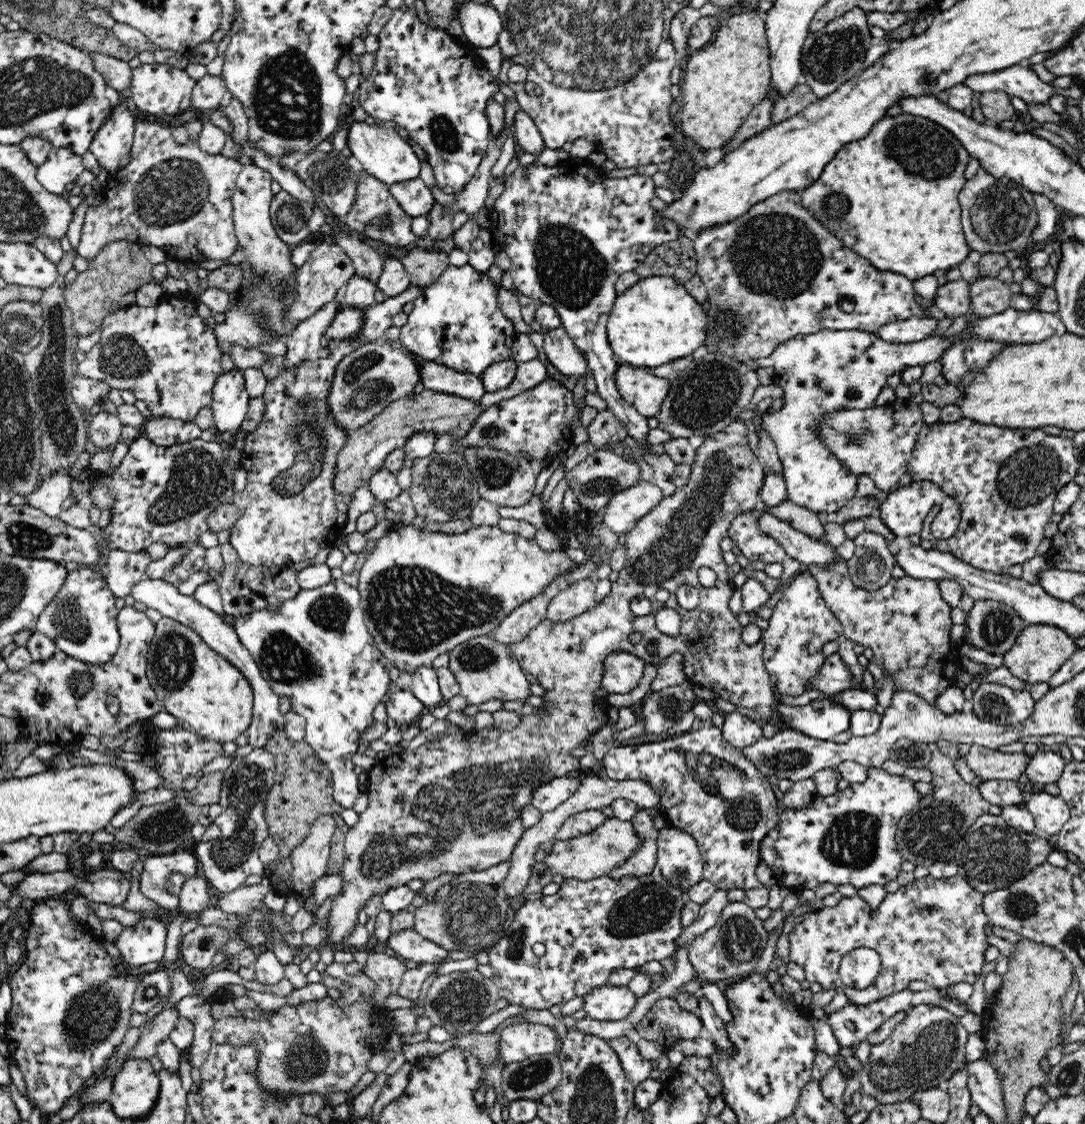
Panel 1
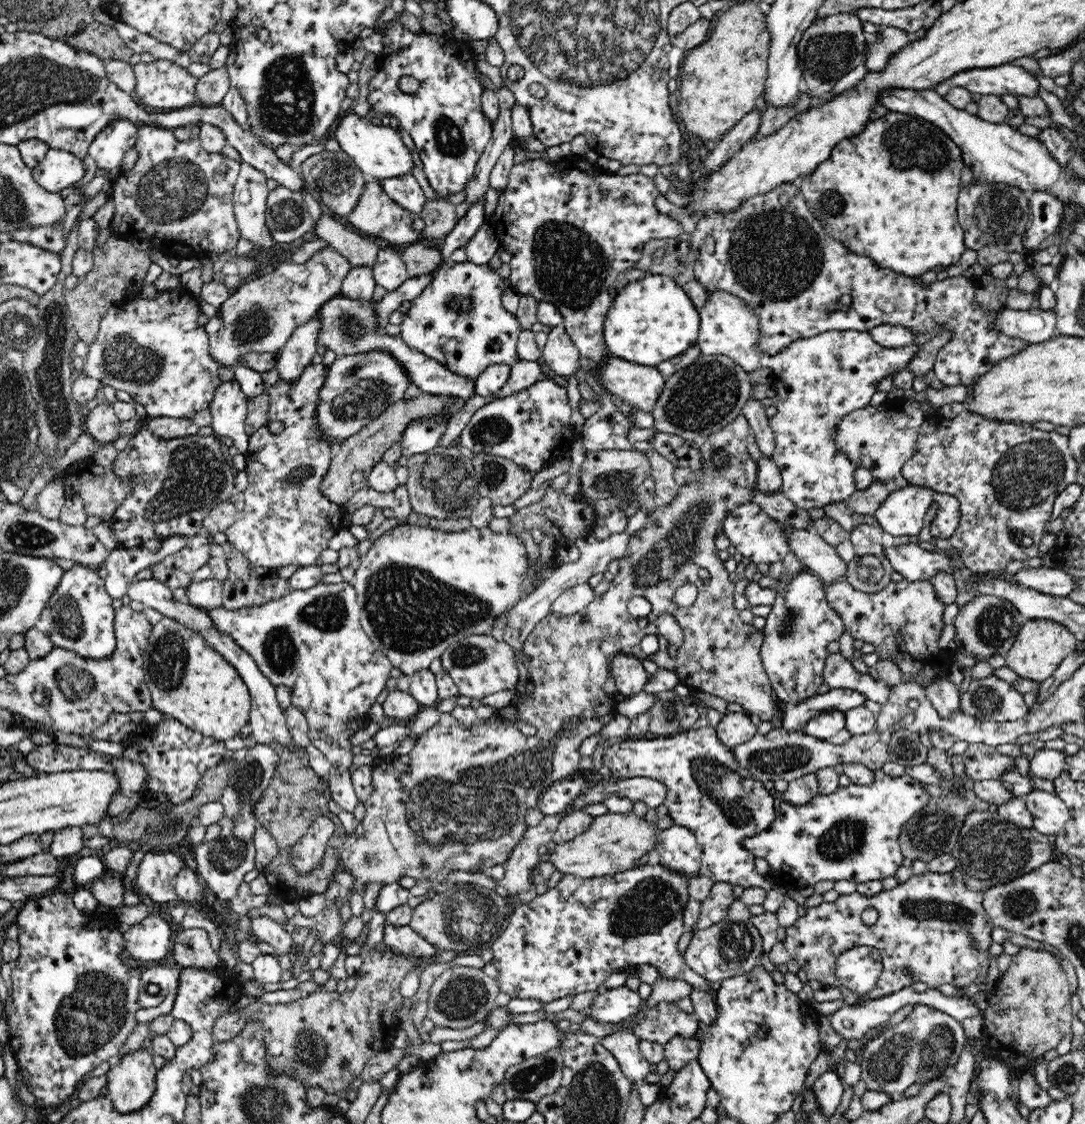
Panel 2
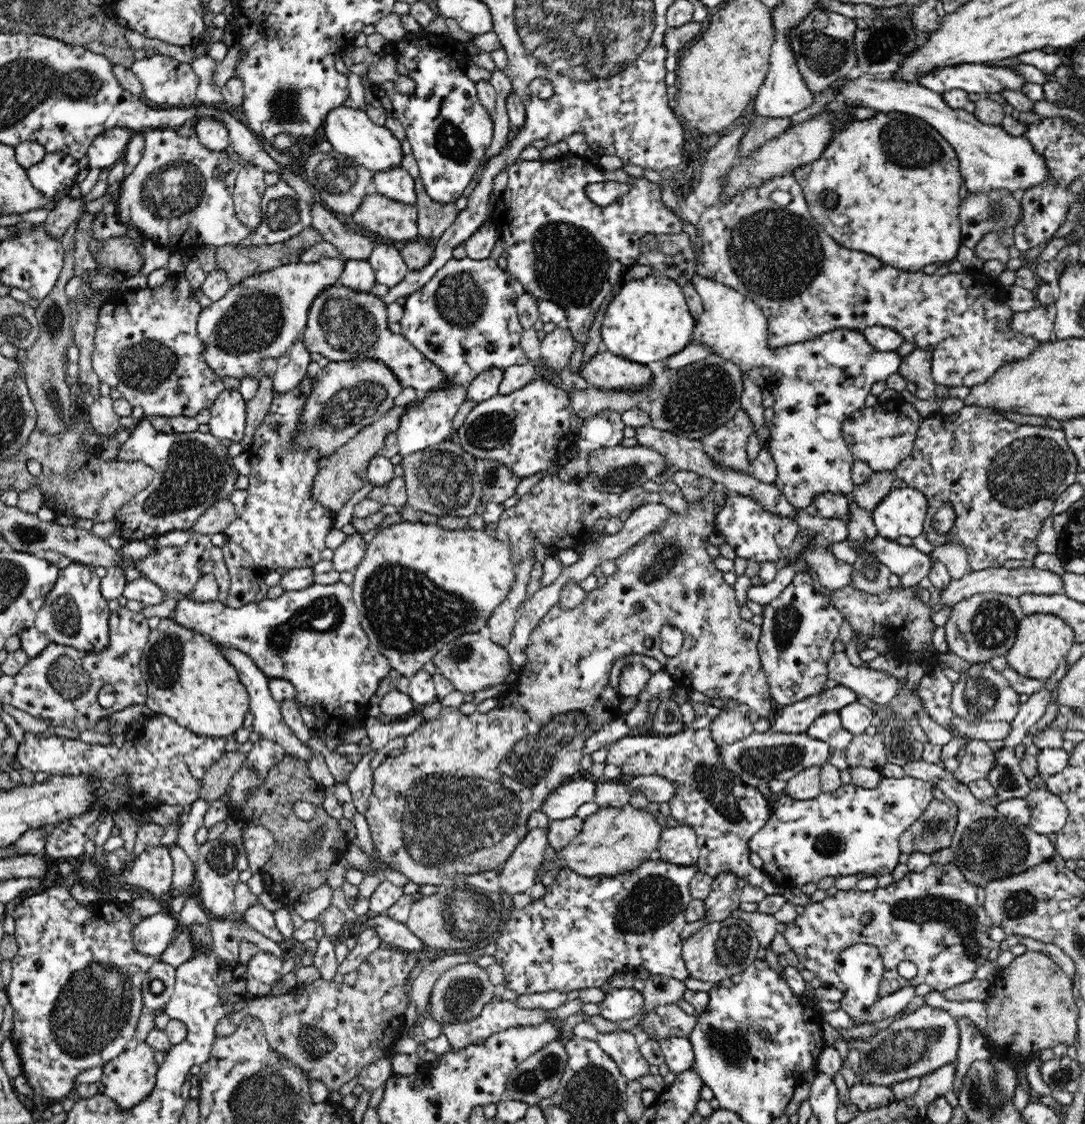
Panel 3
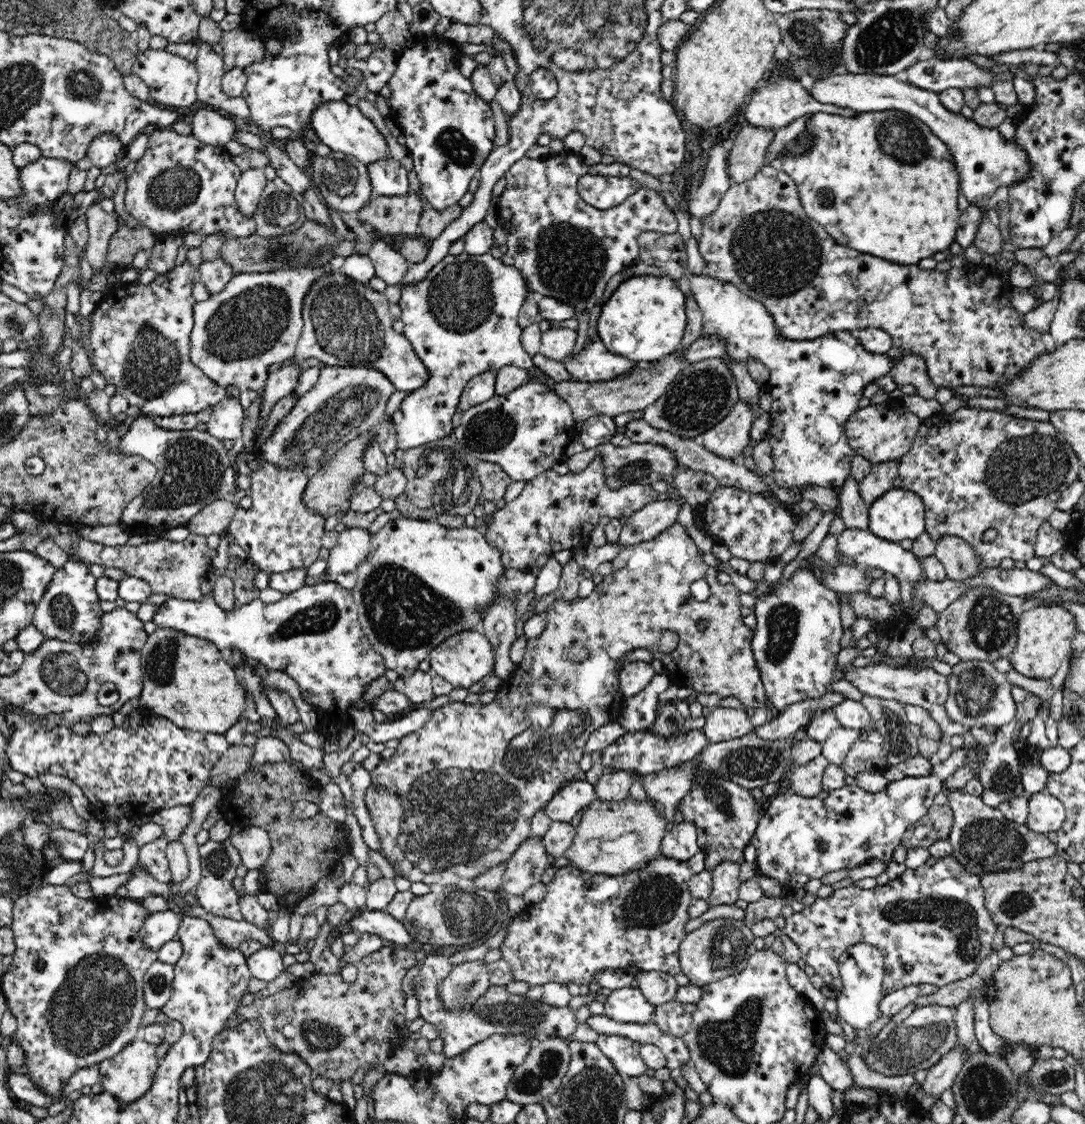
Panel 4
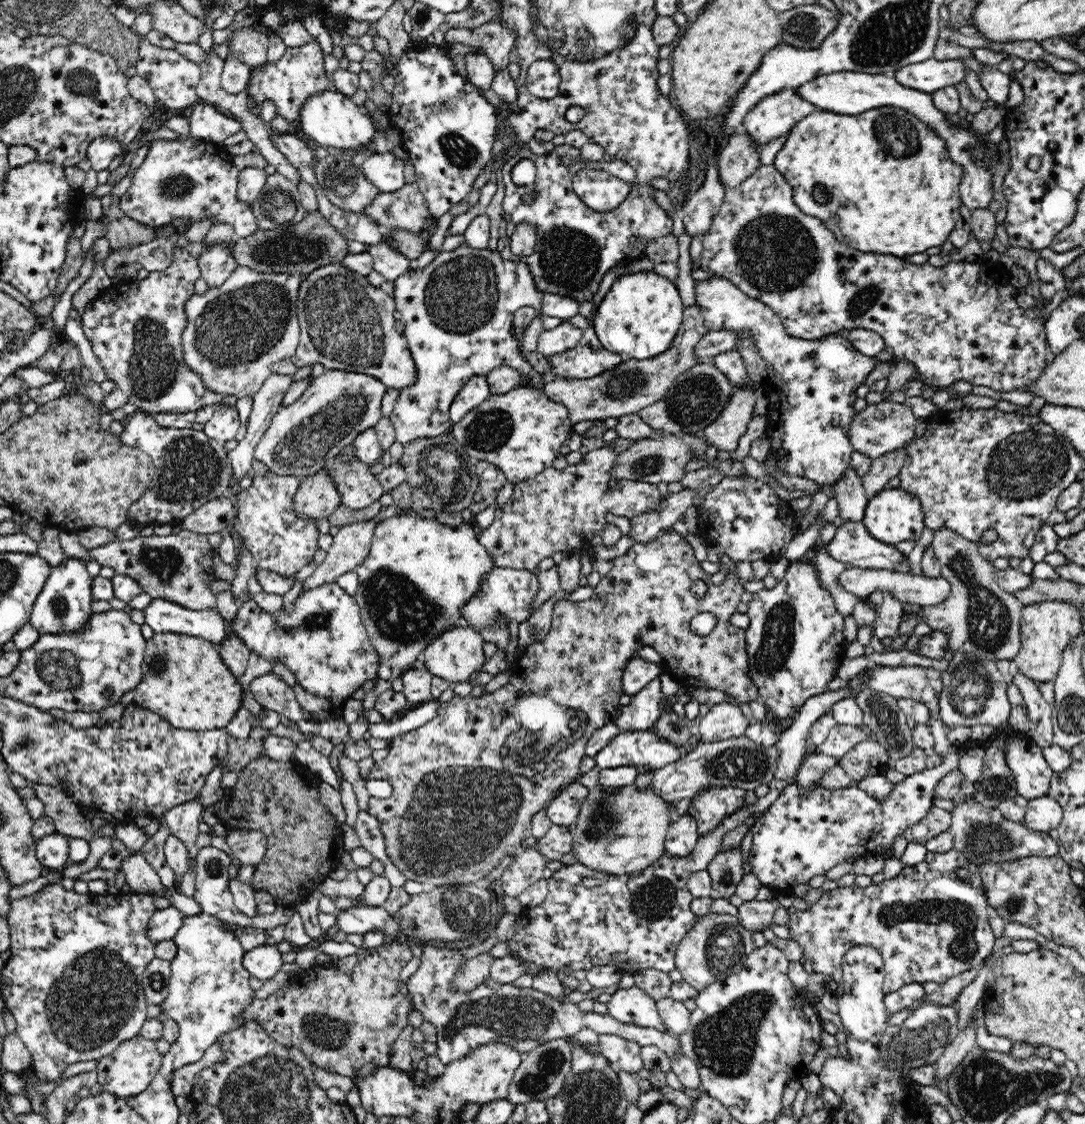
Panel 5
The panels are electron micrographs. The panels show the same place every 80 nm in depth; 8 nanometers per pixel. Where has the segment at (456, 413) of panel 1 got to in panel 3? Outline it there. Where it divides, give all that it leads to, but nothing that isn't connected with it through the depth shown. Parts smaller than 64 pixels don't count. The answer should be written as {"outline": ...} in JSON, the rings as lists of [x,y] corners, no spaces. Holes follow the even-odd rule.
{"outline":[[[402,406],[393,407],[385,415],[382,415],[382,418],[374,425],[362,428],[362,431],[358,432],[354,439],[327,456],[323,467],[314,474],[314,482],[312,482],[312,488],[310,488],[313,500],[334,514],[341,510],[348,500],[356,494],[356,491],[369,481],[367,470],[370,458],[381,452],[386,436],[398,429],[400,416],[404,412],[405,408]]]}

